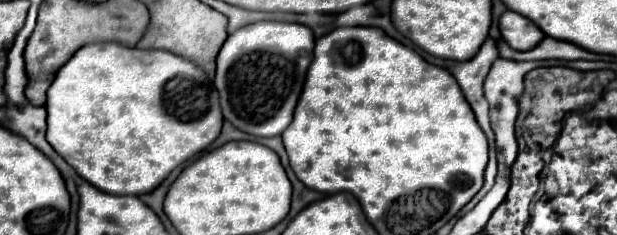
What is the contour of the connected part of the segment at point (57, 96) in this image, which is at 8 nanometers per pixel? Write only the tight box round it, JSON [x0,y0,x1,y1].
[47,42,223,194]

